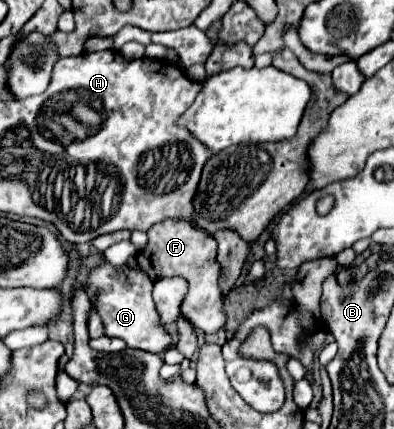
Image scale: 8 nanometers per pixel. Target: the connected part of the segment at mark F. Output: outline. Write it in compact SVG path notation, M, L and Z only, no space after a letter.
M165 220L149 228L147 232L149 244L145 250L137 252L137 262L151 280L159 280L165 276L183 276L189 280L187 298L181 304L181 312L195 324L196 331L205 334L217 334L227 326L225 312L225 296L219 286L219 278L223 276L223 266L215 260L217 242L209 238L207 232L193 228L189 222Z

